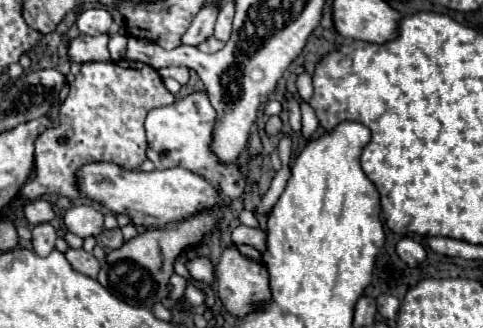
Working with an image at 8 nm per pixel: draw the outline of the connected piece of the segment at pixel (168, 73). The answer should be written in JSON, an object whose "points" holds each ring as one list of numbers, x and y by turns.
{"points":[[169,67,169,69,161,69,159,75,161,75,163,79,173,77,173,79,177,79,181,85,185,85,185,83,189,81,189,69,187,69,187,67]]}

